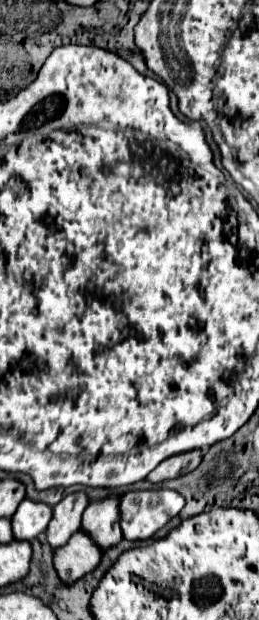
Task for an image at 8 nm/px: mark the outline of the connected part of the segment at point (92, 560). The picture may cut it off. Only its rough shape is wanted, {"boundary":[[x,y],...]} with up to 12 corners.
{"boundary":[[78,531],[54,551],[62,583],[76,583],[98,567],[100,547]]}

